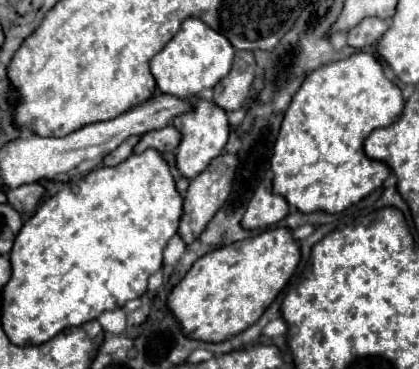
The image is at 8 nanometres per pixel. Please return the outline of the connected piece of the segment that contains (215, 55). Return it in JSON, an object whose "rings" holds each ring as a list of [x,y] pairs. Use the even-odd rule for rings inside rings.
{"rings":[[[189,17],[183,21],[179,33],[151,59],[151,73],[163,93],[189,99],[205,89],[213,89],[229,73],[233,55],[235,49],[227,37],[213,31],[201,19]]]}

